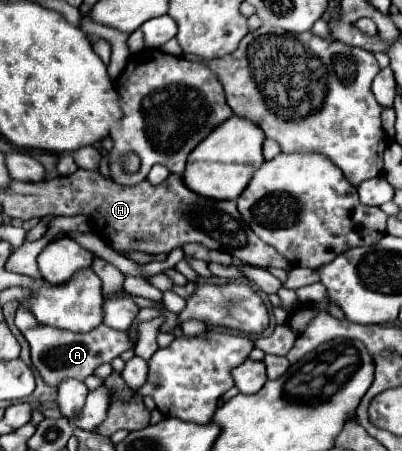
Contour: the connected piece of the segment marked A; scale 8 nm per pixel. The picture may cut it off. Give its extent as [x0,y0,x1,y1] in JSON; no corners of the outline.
[16,306,134,386]

